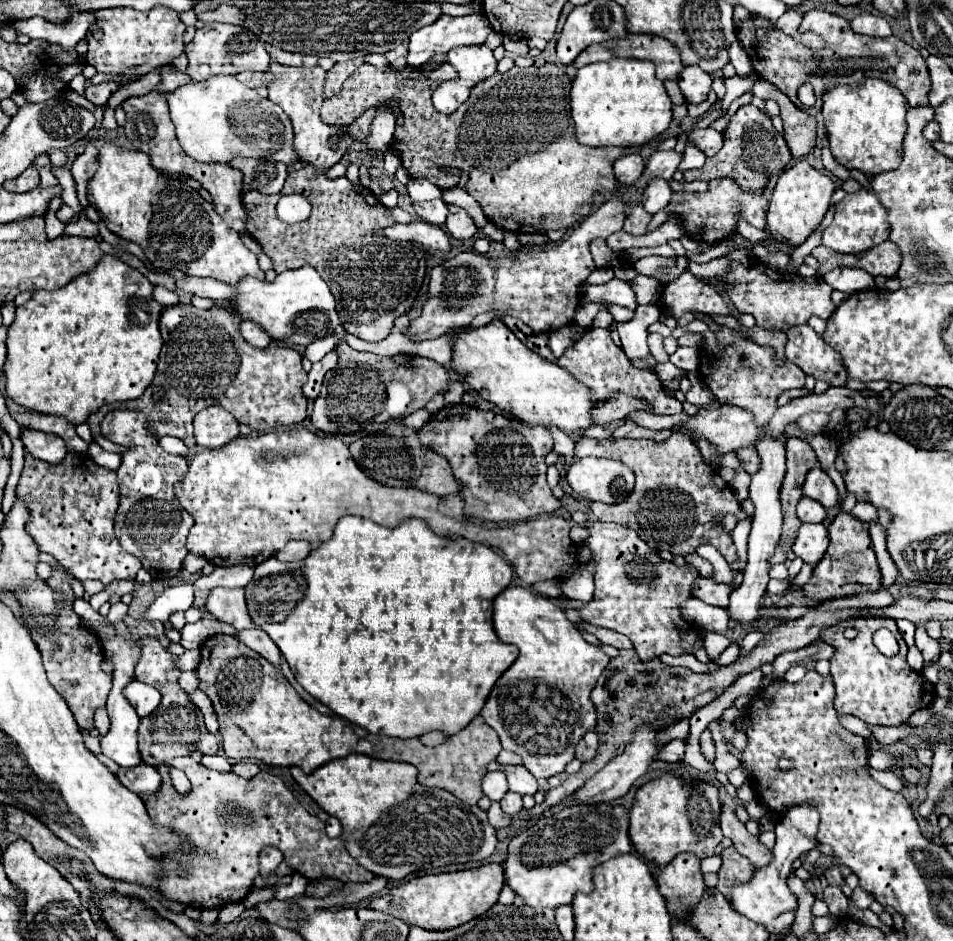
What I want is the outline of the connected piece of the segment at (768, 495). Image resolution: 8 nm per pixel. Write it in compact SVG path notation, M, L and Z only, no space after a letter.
M766 435L766 439L762 439L762 443L754 445L758 455L760 455L760 471L752 477L750 483L750 500L754 503L756 511L754 511L754 519L752 519L752 531L748 537L748 563L746 563L746 571L744 571L744 583L740 585L740 589L730 593L730 605L728 611L730 615L738 621L738 623L754 623L758 619L758 611L760 611L760 599L766 593L766 585L768 585L768 571L770 571L770 563L768 559L772 557L778 539L780 539L780 531L782 531L782 509L780 509L780 485L786 473L786 449L784 449L784 437L780 435L778 439L770 439L770 435Z

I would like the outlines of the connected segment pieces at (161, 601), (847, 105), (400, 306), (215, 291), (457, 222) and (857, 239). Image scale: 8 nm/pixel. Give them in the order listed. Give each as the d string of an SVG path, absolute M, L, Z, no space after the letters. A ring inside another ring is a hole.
M176 585L164 589L164 593L148 607L148 611L142 615L146 621L168 621L172 611L188 611L194 603L194 589L192 585Z
M866 79L860 85L838 85L824 93L822 117L834 159L846 169L858 169L868 175L894 171L902 161L906 109L904 95L882 79Z
M302 167L288 173L282 191L276 195L258 191L244 193L244 205L248 211L246 231L272 259L274 271L282 273L314 265L338 301L338 317L348 333L370 343L382 341L392 331L394 319L412 307L416 299L414 293L420 291L426 273L424 253L408 241L370 235L370 231L390 227L396 221L368 187L350 183L346 177L328 179L326 173L316 177L312 167ZM294 193L304 195L310 201L312 213L306 221L288 225L278 219L276 203L282 195Z
M184 277L184 279L176 279L176 287L182 289L184 293L192 293L198 297L208 297L214 301L224 301L224 299L232 299L234 297L234 287L220 283L216 279L210 277Z
M448 205L448 209L450 209L448 219L446 219L448 233L454 239L472 239L478 233L478 227L474 225L472 217L464 209L460 209L456 205Z
M860 189L856 193L846 195L840 203L836 203L836 215L826 227L822 235L822 245L828 249L834 249L838 253L862 253L866 249L871 249L888 239L890 225L888 225L888 213L880 205L878 197L874 191Z

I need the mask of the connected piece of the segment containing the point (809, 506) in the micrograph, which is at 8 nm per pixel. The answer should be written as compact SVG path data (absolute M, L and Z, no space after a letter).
M808 497L800 499L800 503L798 503L798 519L802 523L822 523L826 517L828 517L828 513L820 503L816 503L814 499L808 499Z

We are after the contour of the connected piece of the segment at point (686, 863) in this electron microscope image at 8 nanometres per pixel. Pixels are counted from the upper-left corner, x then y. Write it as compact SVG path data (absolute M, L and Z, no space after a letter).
M682 853L672 863L662 867L656 875L656 881L660 895L666 901L668 913L676 921L684 921L684 915L690 915L690 909L702 901L702 895L706 891L700 859L692 853Z

